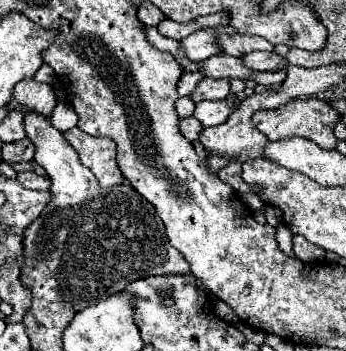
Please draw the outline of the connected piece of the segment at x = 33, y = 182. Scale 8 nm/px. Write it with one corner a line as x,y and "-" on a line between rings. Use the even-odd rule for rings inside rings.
27,171
27,173
19,173
17,175
17,181
27,187
27,189
39,189
39,191
49,191
49,179
43,177
43,175
37,175
33,171

